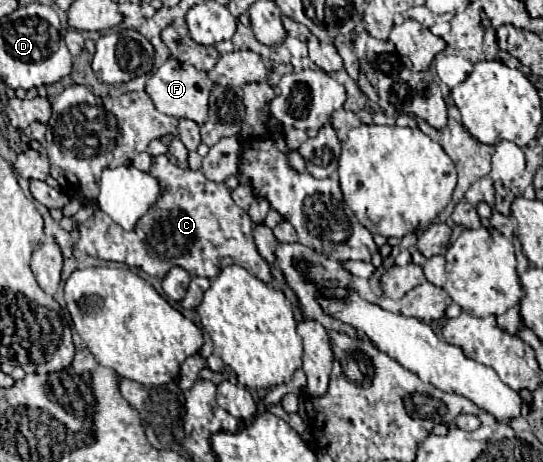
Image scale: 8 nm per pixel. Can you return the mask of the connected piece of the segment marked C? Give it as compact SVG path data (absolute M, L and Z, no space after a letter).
M166 155L152 157L150 173L162 183L162 189L164 189L162 199L158 201L158 207L154 207L154 211L148 211L138 221L138 227L134 231L124 231L106 213L96 211L92 215L92 219L88 219L84 225L78 225L78 231L80 231L78 249L84 247L84 251L88 255L100 257L104 261L116 261L116 263L126 263L128 267L138 267L152 277L164 277L170 267L178 265L178 267L184 267L186 271L190 271L190 275L214 279L222 271L222 267L236 263L236 265L244 267L246 271L250 271L260 281L264 281L264 283L272 281L270 265L266 263L266 259L262 259L262 255L258 255L258 249L254 245L252 221L250 221L248 213L232 201L230 191L226 189L224 183L214 183L214 181L206 179L202 175L202 171L176 167L176 163L172 163Z

